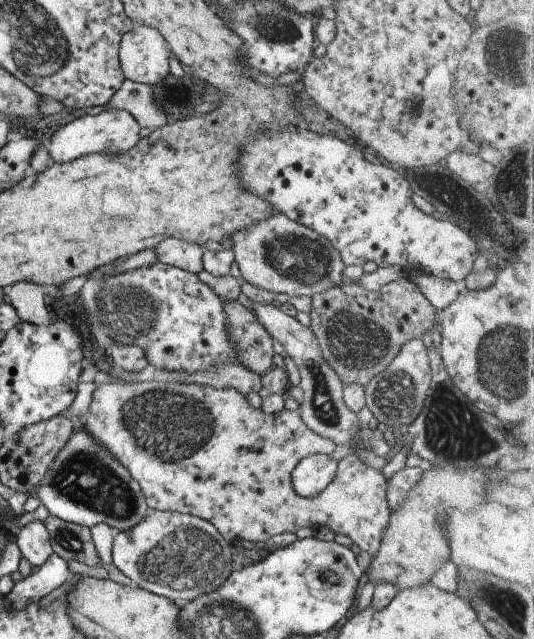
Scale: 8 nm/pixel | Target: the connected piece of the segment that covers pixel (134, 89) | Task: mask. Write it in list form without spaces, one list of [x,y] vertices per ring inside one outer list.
[[[125,80],[104,105],[126,110],[134,117],[140,128],[164,128],[166,125],[166,114],[160,108],[156,108],[152,100],[151,85]]]

